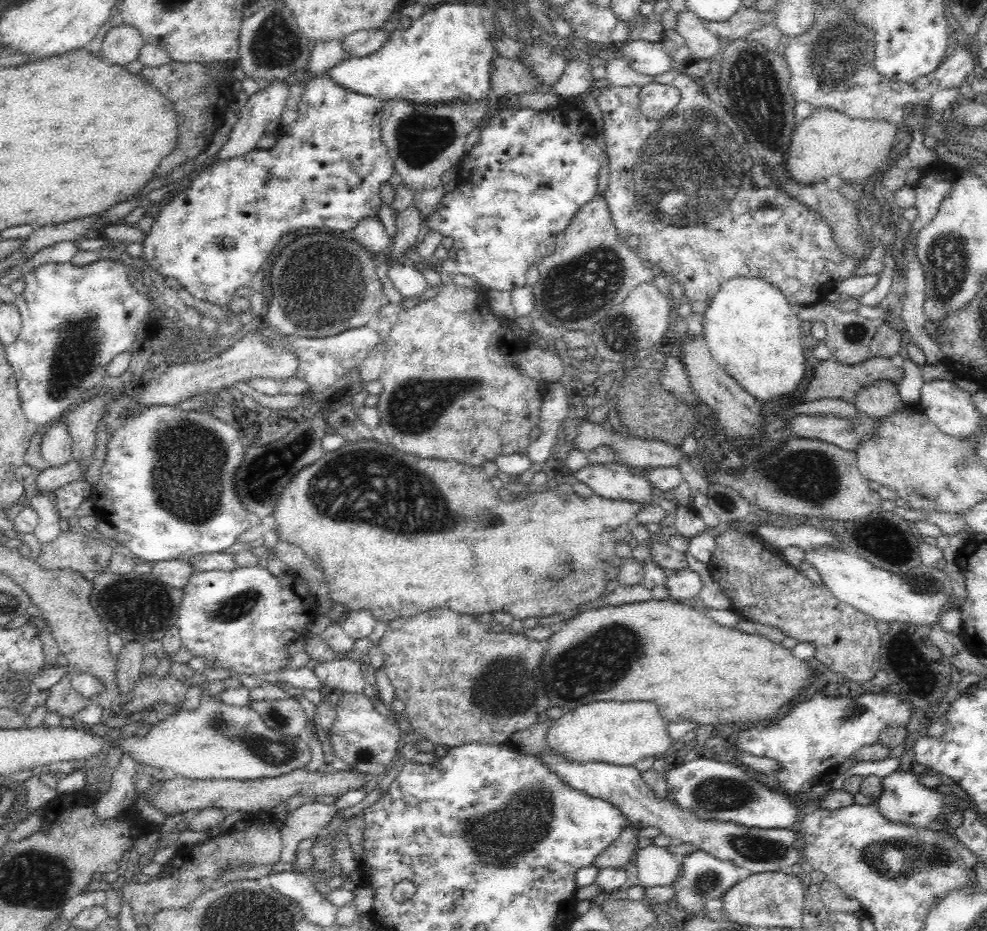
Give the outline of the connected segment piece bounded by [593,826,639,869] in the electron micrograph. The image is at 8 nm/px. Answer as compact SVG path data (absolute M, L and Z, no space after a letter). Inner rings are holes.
M627 826L618 838L604 849L603 853L596 856L593 865L599 869L624 868L639 850L638 840L638 830Z

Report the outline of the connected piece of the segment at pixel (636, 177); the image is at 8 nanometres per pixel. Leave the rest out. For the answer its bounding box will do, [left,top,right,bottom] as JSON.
[596,68,864,308]

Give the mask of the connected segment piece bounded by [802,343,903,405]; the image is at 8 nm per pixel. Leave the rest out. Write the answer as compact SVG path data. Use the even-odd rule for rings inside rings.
M825 343L813 348L812 354L817 362L814 364L813 378L810 380L810 383L807 384L804 396L802 396L804 402L822 400L822 398L836 398L854 405L856 402L856 394L858 394L858 391L862 387L874 384L877 380L889 380L899 385L900 380L902 380L903 370L901 367L895 367L889 358L871 357L858 364L845 365L833 357L833 354Z

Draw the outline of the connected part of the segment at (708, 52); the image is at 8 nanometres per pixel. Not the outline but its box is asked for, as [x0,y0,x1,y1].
[674,10,723,60]

